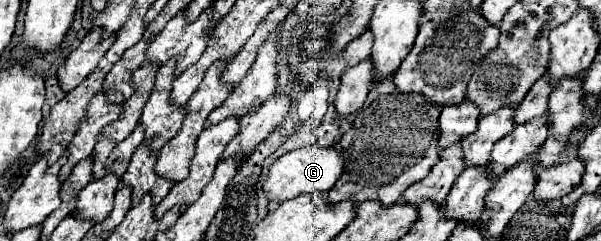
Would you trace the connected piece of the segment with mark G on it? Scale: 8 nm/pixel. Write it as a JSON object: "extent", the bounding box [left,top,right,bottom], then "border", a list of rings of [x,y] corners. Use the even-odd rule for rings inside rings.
{"extent":[263,145,343,201],"border":[[[307,145],[301,149],[293,149],[285,155],[281,155],[275,163],[271,163],[269,167],[269,177],[267,183],[263,185],[269,201],[287,201],[293,199],[295,195],[301,193],[313,193],[313,195],[325,195],[335,181],[339,179],[339,175],[343,173],[343,153],[339,151],[339,147],[315,147],[315,145]]]}

